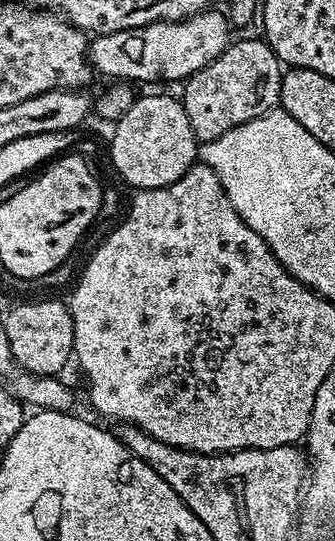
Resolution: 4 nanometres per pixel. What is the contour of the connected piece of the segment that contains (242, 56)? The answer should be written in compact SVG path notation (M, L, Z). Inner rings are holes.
M235 38L216 61L185 80L187 93L182 99L182 108L188 113L188 122L192 124L192 133L199 144L212 141L228 133L228 129L236 129L236 125L244 125L275 110L280 103L283 74L283 64L279 63L265 38Z

